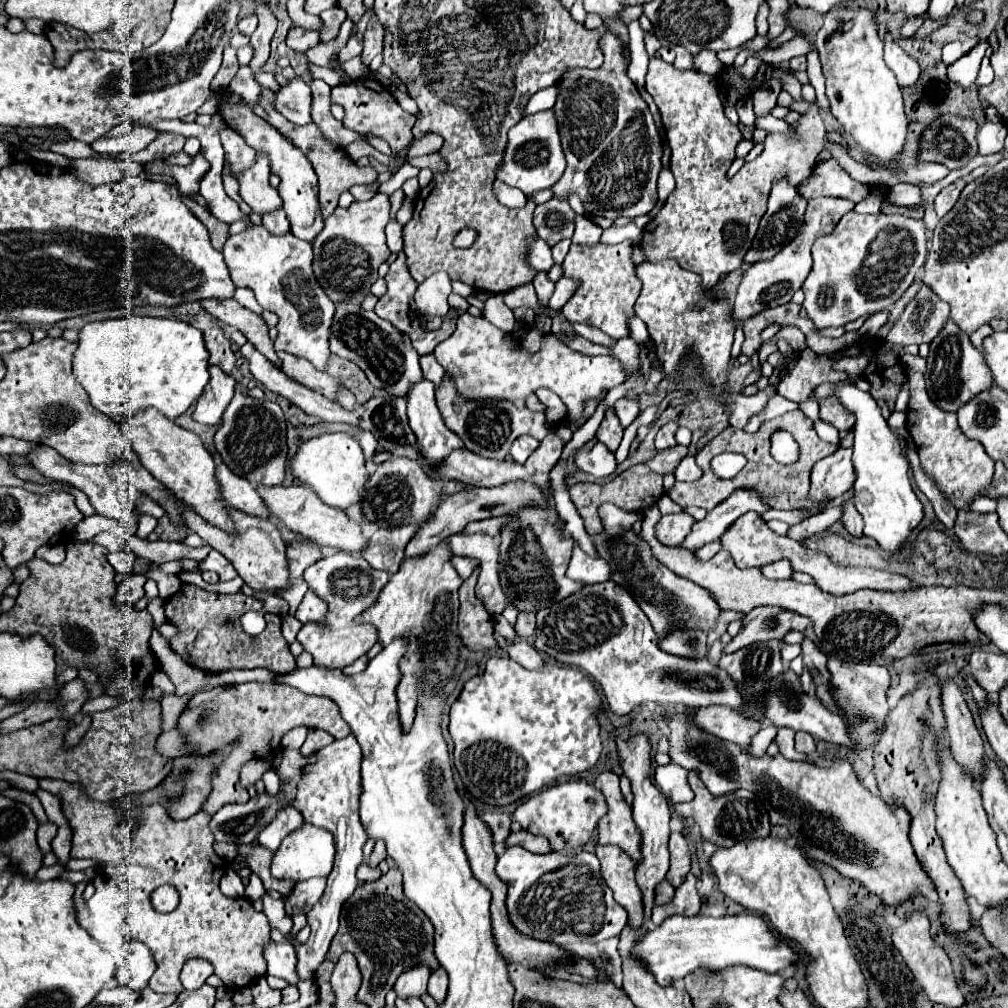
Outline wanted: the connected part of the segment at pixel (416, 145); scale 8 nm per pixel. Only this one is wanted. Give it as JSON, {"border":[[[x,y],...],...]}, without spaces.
{"border":[[[429,134],[410,144],[407,152],[408,157],[412,158],[438,152],[442,147],[443,142],[444,140],[441,136],[438,136],[437,134]]]}

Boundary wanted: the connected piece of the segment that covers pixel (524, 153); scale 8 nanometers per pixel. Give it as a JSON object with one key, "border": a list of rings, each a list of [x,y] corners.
{"border":[[[544,110],[544,112],[526,116],[508,132],[508,148],[504,154],[504,166],[500,172],[496,172],[496,177],[506,182],[508,186],[520,188],[524,194],[534,194],[548,186],[554,186],[564,174],[564,168],[566,168],[566,158],[560,146],[556,116],[552,110]]]}

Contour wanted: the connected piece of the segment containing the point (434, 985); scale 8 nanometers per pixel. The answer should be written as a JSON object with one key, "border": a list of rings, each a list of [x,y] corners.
{"border":[[[440,966],[440,968],[436,968],[436,970],[430,974],[428,994],[430,994],[438,1004],[442,1004],[444,998],[446,998],[446,992],[448,992],[448,972]]]}

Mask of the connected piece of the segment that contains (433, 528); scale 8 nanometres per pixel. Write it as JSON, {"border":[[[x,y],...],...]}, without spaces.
{"border":[[[508,482],[508,486],[498,486],[498,488],[466,488],[458,494],[452,494],[448,498],[444,498],[438,508],[434,510],[434,514],[428,518],[428,522],[424,520],[418,528],[418,532],[414,534],[414,538],[408,542],[406,546],[406,558],[410,556],[418,556],[428,552],[428,548],[432,548],[434,544],[438,544],[440,540],[458,534],[464,530],[464,526],[468,522],[474,520],[486,520],[486,518],[496,518],[502,516],[506,512],[514,512],[518,510],[518,506],[528,506],[528,504],[544,504],[546,496],[538,486],[532,486],[530,482]]]}

